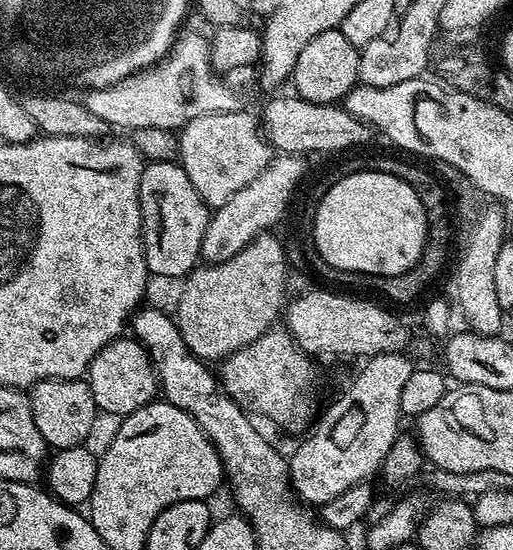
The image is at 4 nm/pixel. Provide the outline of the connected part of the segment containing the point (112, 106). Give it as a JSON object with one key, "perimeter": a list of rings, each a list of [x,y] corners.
{"perimeter":[[[181,32],[171,49],[155,64],[130,75],[105,89],[89,89],[82,100],[86,111],[98,115],[109,127],[170,129],[179,131],[190,119],[207,113],[229,113],[241,108],[240,97],[227,85],[225,78],[212,68],[212,51],[207,36]]]}

